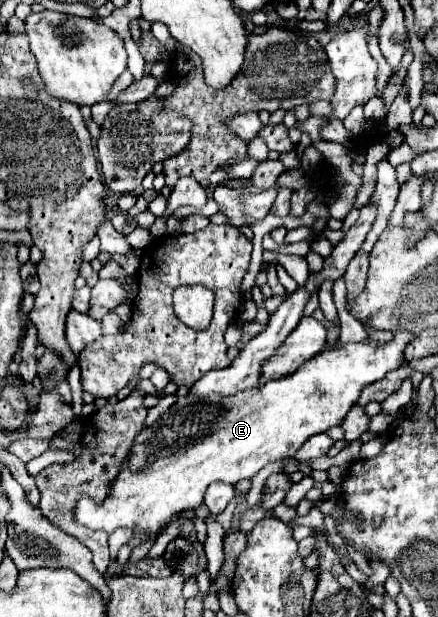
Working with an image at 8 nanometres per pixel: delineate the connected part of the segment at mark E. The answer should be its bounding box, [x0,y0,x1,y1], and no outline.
[74,331,410,545]

